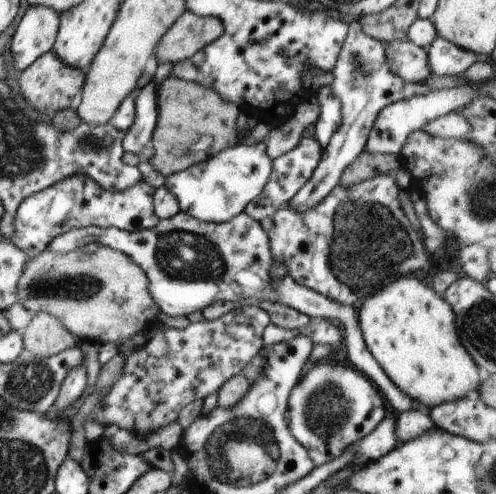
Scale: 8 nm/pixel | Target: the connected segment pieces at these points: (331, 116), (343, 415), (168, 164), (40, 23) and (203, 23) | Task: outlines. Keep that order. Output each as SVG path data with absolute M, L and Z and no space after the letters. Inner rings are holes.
M323 86L317 90L319 100L319 120L313 126L313 136L319 142L319 146L325 150L333 132L341 126L341 102L337 96L333 96L331 86Z
M333 358L305 368L301 380L291 388L287 400L287 424L291 436L307 448L311 462L317 466L337 460L349 446L371 434L385 418L383 396L363 374L341 368Z
M165 78L157 86L157 124L153 130L153 158L147 162L165 178L201 164L219 152L239 144L235 120L239 116L235 104L225 102L215 90L181 78Z
M37 6L29 8L11 36L11 56L13 68L21 74L37 58L47 54L57 38L59 14L53 8Z
M183 12L171 28L161 36L159 44L153 50L157 64L177 64L193 54L201 52L207 44L217 40L223 34L221 20L217 18L199 18L193 12Z

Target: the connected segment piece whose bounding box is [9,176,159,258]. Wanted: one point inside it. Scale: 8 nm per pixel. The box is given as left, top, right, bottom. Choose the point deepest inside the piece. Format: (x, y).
(77, 202)

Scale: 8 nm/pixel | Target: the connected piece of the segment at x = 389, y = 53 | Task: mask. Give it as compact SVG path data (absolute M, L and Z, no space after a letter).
M397 40L385 44L385 60L389 66L389 72L405 80L405 84L415 84L417 80L423 80L431 76L427 66L427 50L421 46L415 46L413 42Z

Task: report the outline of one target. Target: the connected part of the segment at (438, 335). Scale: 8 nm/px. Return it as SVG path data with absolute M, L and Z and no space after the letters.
M411 274L397 278L395 282L385 282L375 292L371 292L365 300L361 300L355 308L355 312L357 312L359 328L363 332L363 340L367 344L367 350L371 352L371 356L379 362L379 366L389 376L389 380L401 392L419 400L419 404L423 404L423 408L431 410L431 408L437 408L439 404L461 400L463 394L469 390L477 392L477 388L479 388L479 380L477 380L477 372L475 372L477 364L473 364L469 352L463 348L463 342L457 332L453 308L431 286L421 284Z

